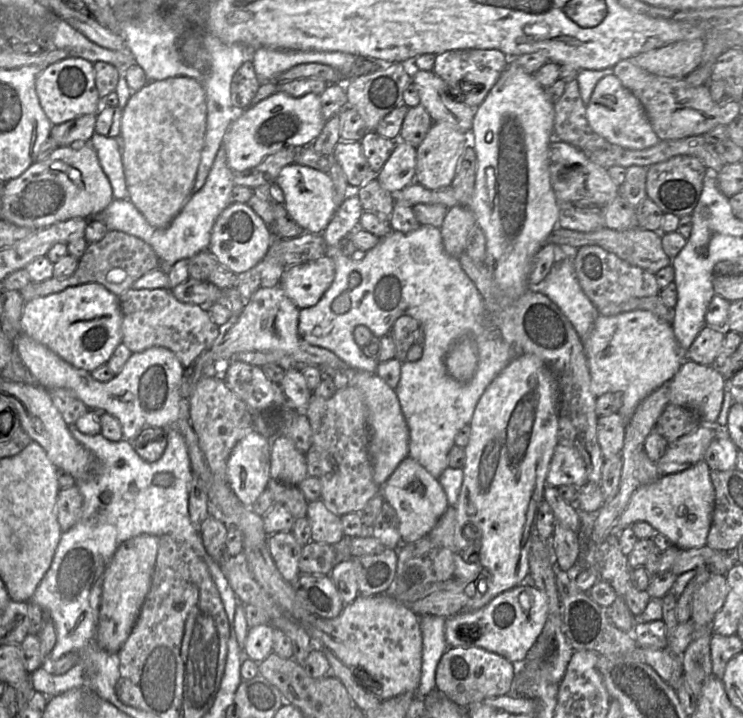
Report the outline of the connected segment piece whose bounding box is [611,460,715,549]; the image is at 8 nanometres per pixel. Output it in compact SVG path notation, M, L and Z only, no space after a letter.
M705 460L675 474L660 476L656 481L640 485L632 494L612 535L636 522L647 522L656 531L667 536L681 549L700 548L707 545L715 506L715 489L710 477L710 468Z

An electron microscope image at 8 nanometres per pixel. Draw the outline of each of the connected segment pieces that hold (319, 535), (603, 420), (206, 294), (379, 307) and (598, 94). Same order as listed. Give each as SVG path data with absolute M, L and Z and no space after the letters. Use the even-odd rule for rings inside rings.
M322 499L308 503L307 517L311 525L312 541L334 545L343 539L341 517L334 513Z
M618 414L598 418L598 442L605 459L621 454L626 431L626 422Z
M188 278L170 291L178 301L198 305L203 310L207 310L222 295L222 290L213 283L192 278Z
M351 191L322 233L327 245L326 256L335 263L335 278L315 306L300 310L298 333L307 343L333 352L350 368L376 373L379 361L368 358L357 345L354 339L355 328L365 325L375 337L381 338L392 330L394 322L400 316L409 315L419 322L425 335L423 355L416 362L402 363L401 377L395 393L409 429L409 457L438 479L449 467L448 453L455 445L455 436L461 428L469 425L482 394L510 362L510 349L497 330L487 325L488 312L485 301L474 282L461 267L459 258L445 251L440 228L420 225L418 229L409 233L392 230L361 260L356 261L345 256L340 249L340 241L359 227L363 212L359 197L355 191ZM464 336L470 336L478 350L478 365L474 376L468 382L460 382L448 375L445 365L447 352L459 338Z
M607 75L596 84L586 108L591 128L610 144L630 150L643 150L658 144L647 113L639 99L615 75Z

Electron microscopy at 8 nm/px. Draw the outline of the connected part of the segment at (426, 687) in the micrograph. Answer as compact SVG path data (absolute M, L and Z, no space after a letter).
M425 615L420 618L423 638L422 670L416 696L424 698L436 689L436 669L449 646L444 633L446 618L437 615Z

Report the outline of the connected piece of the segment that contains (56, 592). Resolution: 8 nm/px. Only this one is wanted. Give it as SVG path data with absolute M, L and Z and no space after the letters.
M70 425L69 428L70 428L70 432L72 436L74 437L74 439L78 441L81 445L83 445L86 449L90 450L93 454L95 454L95 456L100 460L101 471L94 479L90 479L89 481L86 481L86 482L76 482L76 485L78 486L80 493L82 494L82 497L83 497L83 505L82 505L82 509L80 512L80 519L68 531L62 532L60 542L55 551L51 565L49 569L47 570L47 572L45 573L44 577L42 578L41 582L37 586L33 596L29 600L29 601L33 601L37 603L42 608L42 610L50 614L53 620L54 626L55 626L55 630L56 630L56 643L52 651L50 652L50 654L45 659L45 662L43 665L48 665L48 663L53 663L54 661L57 661L62 656L70 652L78 652L82 648L86 647L87 645L94 645L95 642L92 641L92 638L97 633L101 597L102 597L102 591L103 591L103 582L104 582L106 570L117 548L124 541L132 537L138 536L140 534L150 534L150 535L156 535L158 537L161 537L164 535L171 535L171 536L175 536L176 538L183 538L183 540L187 542L194 549L194 551L205 561L210 571L210 574L215 582L218 581L218 583L220 583L220 576L223 576L220 564L217 561L215 561L212 557L210 557L208 553L206 552L206 549L202 542L201 534L198 528L194 526L189 516L188 501L189 501L189 493L190 493L190 484L191 484L191 479L192 479L192 470L191 470L190 458L188 455L188 450L187 450L184 437L178 430L176 430L175 428L168 428L167 429L167 444L166 444L163 454L158 460L154 462L146 462L135 452L130 442L127 441L126 439L121 439L119 441L113 442L113 441L109 441L108 439L104 438L101 435L101 433L95 434L95 435L87 435L87 434L80 432L74 425Z

